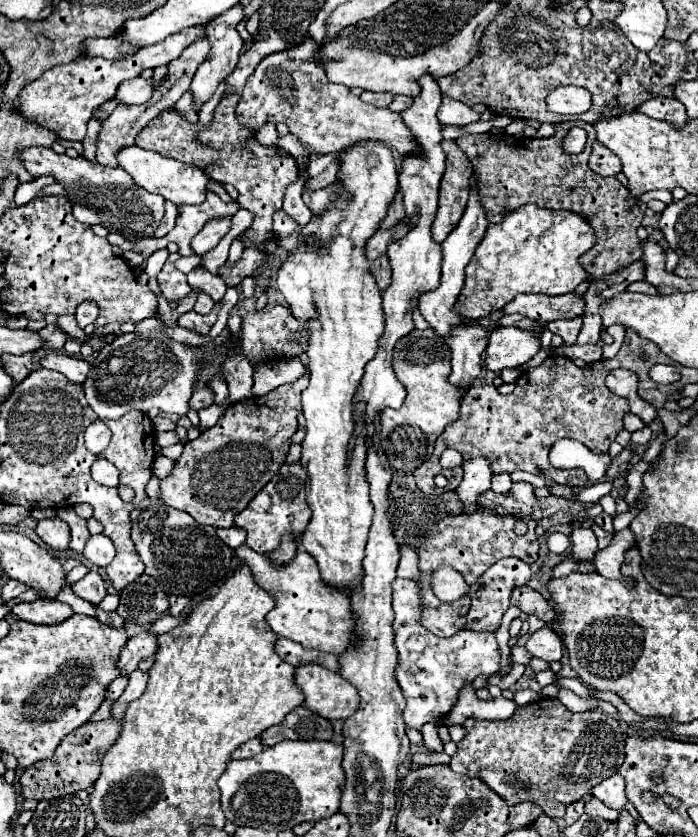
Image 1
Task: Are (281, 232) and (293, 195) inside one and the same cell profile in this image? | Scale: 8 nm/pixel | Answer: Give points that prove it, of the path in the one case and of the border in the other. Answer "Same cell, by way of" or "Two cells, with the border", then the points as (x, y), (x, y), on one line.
Two cells, with the border (282, 208), (285, 212), (288, 212), (300, 225)

